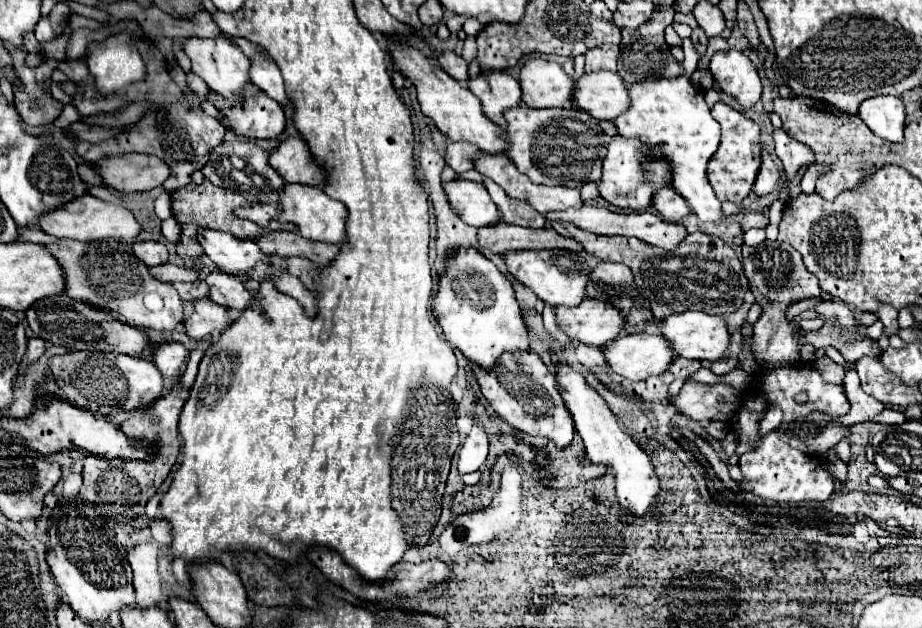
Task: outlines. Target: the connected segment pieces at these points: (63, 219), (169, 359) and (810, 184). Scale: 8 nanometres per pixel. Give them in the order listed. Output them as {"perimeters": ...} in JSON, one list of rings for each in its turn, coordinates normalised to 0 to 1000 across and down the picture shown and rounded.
{"perimeters":[[[[100,309],[85,312],[85,318],[78,318],[72,325],[72,331],[63,331],[63,338],[50,338],[46,350],[41,350],[43,363],[61,379],[78,379],[87,385],[100,385],[100,382],[113,382],[113,379],[128,379],[128,382],[143,382],[152,373],[152,357],[139,338],[137,331],[119,322],[111,322],[102,315]]],[[[178,545],[165,557],[165,573],[176,599],[191,608],[204,580],[204,557],[195,545]]],[[[880,261],[873,274],[871,285],[868,290],[871,307],[880,309],[884,304],[884,291],[887,280],[899,272],[899,264],[895,261]]]]}

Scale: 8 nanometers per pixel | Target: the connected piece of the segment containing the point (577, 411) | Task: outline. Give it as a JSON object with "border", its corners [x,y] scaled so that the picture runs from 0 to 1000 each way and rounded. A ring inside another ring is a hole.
{"border":[[[607,573],[603,583],[605,583],[605,592],[603,592],[605,621],[614,640],[614,650],[618,653],[618,659],[623,666],[627,691],[631,694],[631,701],[636,707],[638,729],[644,739],[657,739],[668,752],[668,790],[670,790],[672,806],[679,815],[698,822],[705,812],[711,787],[716,783],[716,768],[709,755],[709,742],[707,742],[703,723],[685,701],[683,691],[679,691],[672,682],[670,666],[664,659],[664,653],[653,637],[653,631],[649,631],[649,624],[636,611],[636,605],[629,592],[620,589],[612,573]]]}

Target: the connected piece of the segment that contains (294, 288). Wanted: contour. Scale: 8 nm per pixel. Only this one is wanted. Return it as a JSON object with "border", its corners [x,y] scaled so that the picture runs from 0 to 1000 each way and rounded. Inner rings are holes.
{"border":[[[306,433],[306,436],[302,436],[302,439],[297,443],[297,449],[299,449],[299,459],[302,459],[304,465],[321,475],[321,478],[332,490],[332,500],[341,503],[341,497],[343,497],[341,478],[343,478],[343,475],[338,471],[338,465],[336,465],[321,439],[317,439],[317,436],[312,436],[312,433]]]}

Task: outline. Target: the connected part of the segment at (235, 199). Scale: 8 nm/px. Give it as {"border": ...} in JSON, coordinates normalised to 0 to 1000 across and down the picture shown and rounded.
{"border":[[[221,287],[219,293],[204,293],[200,299],[193,299],[187,306],[187,341],[195,357],[195,382],[191,385],[191,401],[197,414],[213,414],[219,408],[219,392],[215,389],[213,376],[217,363],[232,363],[232,366],[241,366],[241,369],[249,369],[258,379],[269,379],[269,382],[278,382],[280,376],[286,373],[286,366],[269,350],[260,350],[254,344],[254,331],[256,328],[265,328],[267,318],[262,312],[258,312],[256,306],[245,306],[243,299],[236,299],[232,293],[228,293],[228,287]]]}

